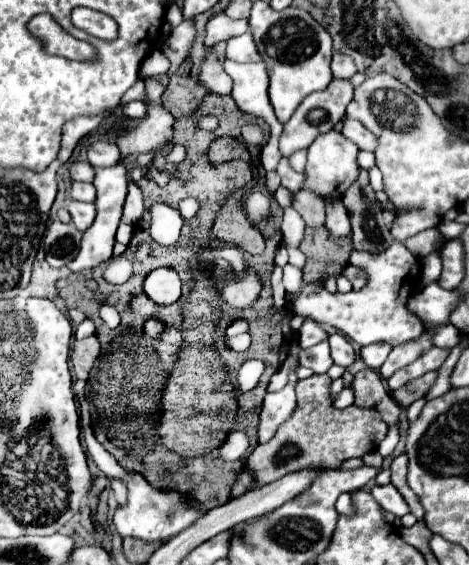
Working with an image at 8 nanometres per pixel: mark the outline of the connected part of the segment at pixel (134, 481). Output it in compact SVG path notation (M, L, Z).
M76 380L74 382L74 390L76 390L76 398L78 398L78 404L80 404L80 428L82 428L82 434L84 434L84 440L86 440L86 448L88 448L88 454L90 458L94 460L94 464L108 476L108 478L114 478L114 480L120 480L126 484L128 488L128 502L126 506L118 508L116 514L114 514L114 524L116 524L116 530L120 532L120 536L134 536L134 538L140 538L140 540L148 540L148 542L166 542L168 538L176 536L178 532L182 532L184 528L188 528L192 522L196 522L204 512L196 510L194 506L190 506L188 502L184 502L184 498L176 492L158 492L154 490L142 474L136 474L136 472L126 472L122 470L122 466L118 466L118 462L102 448L102 444L94 438L94 432L92 432L92 424L90 424L90 410L88 410L88 404L84 400L84 392L82 392L82 386L84 382L82 380Z

